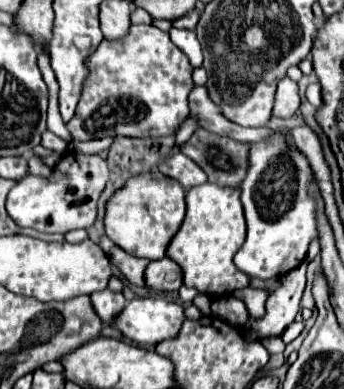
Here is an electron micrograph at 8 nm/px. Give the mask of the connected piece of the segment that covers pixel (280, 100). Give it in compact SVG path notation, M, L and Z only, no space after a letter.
M284 77L278 83L278 91L276 91L276 101L274 101L272 115L276 115L276 117L292 117L296 113L298 105L300 105L298 85L294 81L290 81L288 77Z

